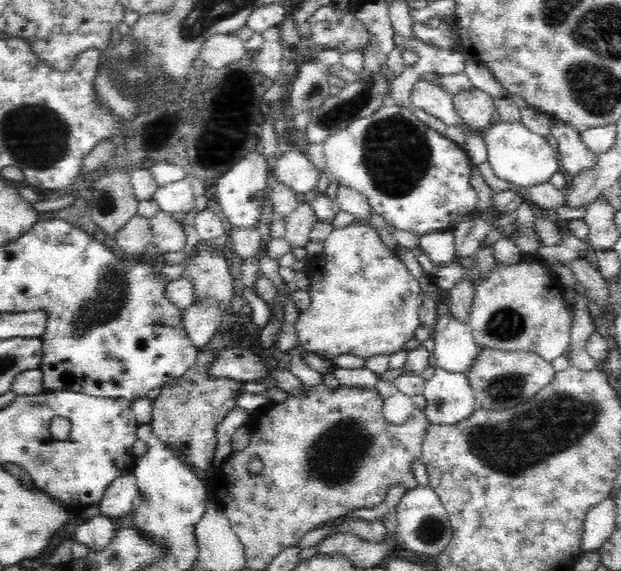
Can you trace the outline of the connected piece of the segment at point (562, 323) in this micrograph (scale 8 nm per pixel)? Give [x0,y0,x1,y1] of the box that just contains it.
[468,254,573,363]

